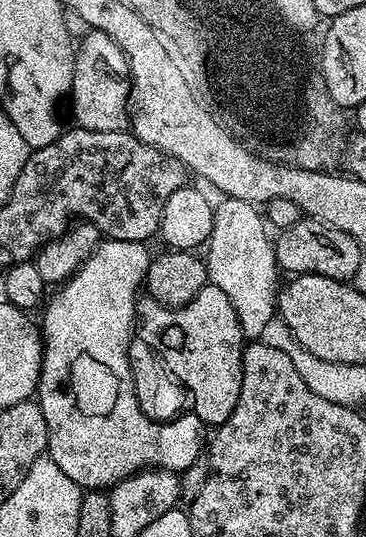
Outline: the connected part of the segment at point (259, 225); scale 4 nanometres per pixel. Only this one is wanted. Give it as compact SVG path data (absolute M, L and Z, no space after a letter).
M222 198L213 212L211 237L205 244L209 283L227 294L246 340L260 340L276 316L279 268L266 220L256 206L242 199Z

